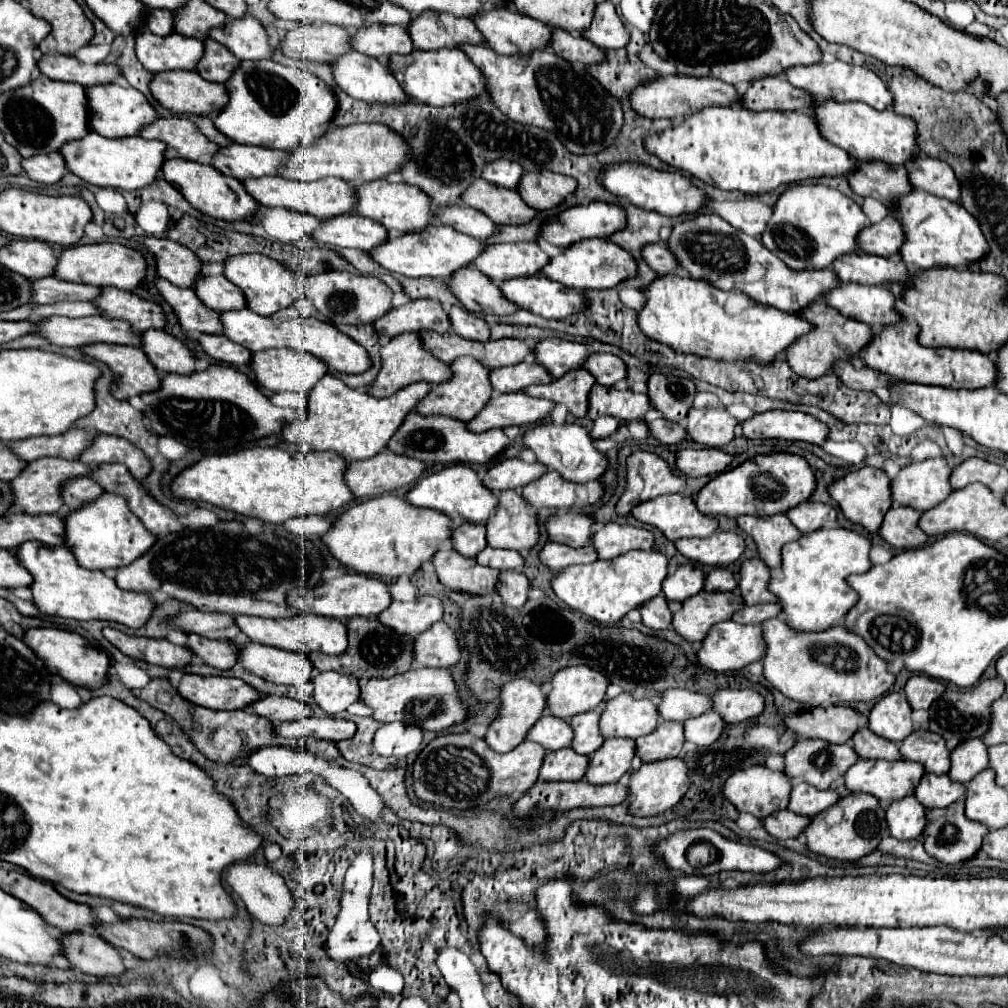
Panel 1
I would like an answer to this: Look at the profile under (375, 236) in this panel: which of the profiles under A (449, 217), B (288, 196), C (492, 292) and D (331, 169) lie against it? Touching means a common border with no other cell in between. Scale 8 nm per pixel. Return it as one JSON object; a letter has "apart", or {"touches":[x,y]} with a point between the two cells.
{"A":"apart","B":{"touches":[338,214]},"C":"apart","D":"apart"}

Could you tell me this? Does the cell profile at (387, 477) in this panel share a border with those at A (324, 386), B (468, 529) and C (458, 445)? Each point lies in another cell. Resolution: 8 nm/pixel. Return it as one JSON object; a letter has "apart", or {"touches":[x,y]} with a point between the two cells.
{"A":{"touches":[367,458]},"B":"apart","C":{"touches":[407,456]}}

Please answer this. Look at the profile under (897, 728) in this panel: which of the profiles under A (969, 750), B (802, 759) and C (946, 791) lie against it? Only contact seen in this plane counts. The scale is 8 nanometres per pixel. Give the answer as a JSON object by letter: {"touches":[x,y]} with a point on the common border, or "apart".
{"A":"apart","B":"apart","C":"apart"}

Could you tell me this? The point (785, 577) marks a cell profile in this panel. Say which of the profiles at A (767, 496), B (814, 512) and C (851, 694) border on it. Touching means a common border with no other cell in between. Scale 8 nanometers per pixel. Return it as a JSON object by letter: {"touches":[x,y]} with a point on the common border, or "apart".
{"A":"apart","B":{"touches":[820,528]},"C":{"touches":[807,631]}}

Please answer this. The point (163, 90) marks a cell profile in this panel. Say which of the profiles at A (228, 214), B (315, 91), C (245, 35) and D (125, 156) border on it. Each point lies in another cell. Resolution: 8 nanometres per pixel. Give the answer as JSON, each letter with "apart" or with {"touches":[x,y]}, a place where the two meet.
{"A":"apart","B":{"touches":[226,103]},"C":"apart","D":"apart"}

